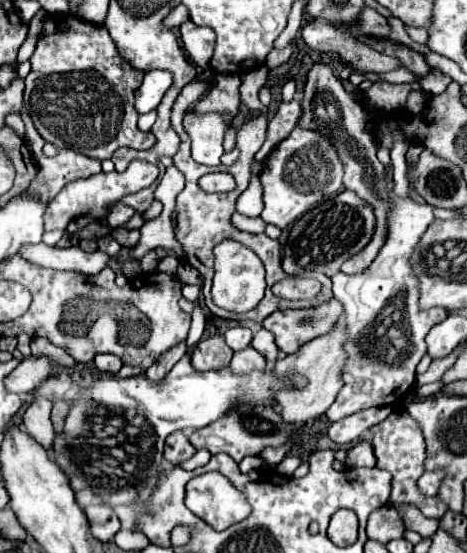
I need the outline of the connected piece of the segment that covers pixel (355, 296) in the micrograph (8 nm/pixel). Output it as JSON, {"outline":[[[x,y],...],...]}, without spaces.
{"outline":[[[387,179],[387,185],[395,203],[387,223],[387,243],[363,273],[348,275],[339,272],[331,277],[333,295],[345,307],[349,333],[349,339],[343,345],[347,351],[347,363],[343,367],[343,389],[325,413],[331,423],[369,407],[395,405],[403,401],[409,393],[409,387],[415,383],[415,367],[427,351],[425,335],[433,325],[447,319],[447,311],[441,307],[429,311],[419,309],[419,283],[409,267],[413,247],[419,243],[427,225],[435,219],[433,207],[395,197],[393,181]]]}

